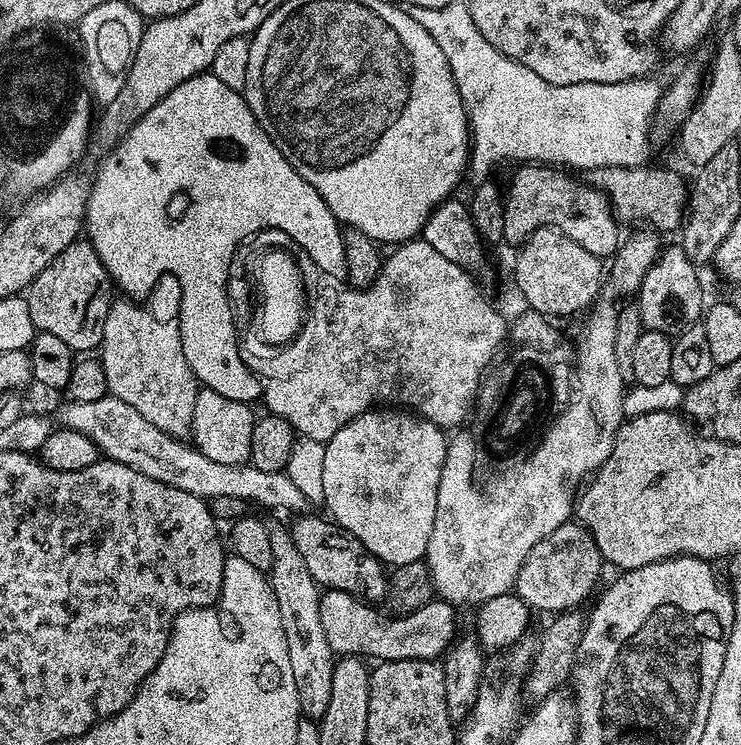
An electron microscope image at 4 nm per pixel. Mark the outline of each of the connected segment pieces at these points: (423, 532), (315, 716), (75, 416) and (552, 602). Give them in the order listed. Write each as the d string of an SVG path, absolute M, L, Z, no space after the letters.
M369 410L363 412L358 418L351 420L334 438L325 443L326 462L322 462L322 501L323 507L328 507L327 515L331 517L340 527L345 528L371 556L379 558L380 563L385 566L398 564L409 564L415 560L424 560L428 555L428 543L430 542L430 530L434 530L434 510L438 510L438 478L442 478L442 462L446 462L446 450L448 449L449 437L445 429L438 427L434 422L425 420L408 410Z
M270 519L265 523L265 528L273 554L270 583L278 602L278 618L282 618L282 634L286 634L286 654L290 654L290 674L294 674L300 711L307 719L319 722L326 714L326 706L330 704L334 663L334 655L326 642L319 613L322 592L316 580L310 578L310 569L306 567L302 554L298 554L298 546L294 546L291 531L285 525L283 528L278 521Z
M106 395L98 398L98 402L64 402L61 405L59 423L90 438L90 442L96 444L97 453L146 474L146 478L174 486L174 490L186 490L207 502L229 495L230 498L240 498L262 508L277 508L280 512L304 514L309 511L310 501L306 494L302 494L302 490L298 490L298 486L294 486L294 482L290 482L287 471L258 470L251 462L214 462L214 458L206 458L206 454L202 454L191 443L163 433L153 423L146 422L141 414L118 397Z
M579 522L563 524L554 530L554 534L546 534L546 538L542 538L542 542L538 542L534 550L526 554L526 562L522 562L522 570L518 570L514 585L515 596L536 612L559 614L579 609L580 603L592 591L597 591L600 564L600 551L588 529Z

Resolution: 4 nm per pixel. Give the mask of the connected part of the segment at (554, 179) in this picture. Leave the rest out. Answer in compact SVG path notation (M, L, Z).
M524 162L517 168L520 169L513 174L512 185L506 188L504 198L504 240L507 243L519 246L530 234L534 234L534 230L556 228L574 238L578 246L586 246L590 254L601 258L615 256L622 243L621 225L603 190L556 166Z

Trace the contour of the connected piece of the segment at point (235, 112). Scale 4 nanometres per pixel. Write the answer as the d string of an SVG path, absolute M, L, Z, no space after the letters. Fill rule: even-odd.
M201 74L182 82L182 86L174 86L158 106L154 106L147 114L140 119L126 135L117 142L115 148L107 153L104 165L97 172L94 172L91 195L88 197L86 207L86 239L98 254L98 258L103 262L104 269L108 271L108 277L112 280L117 289L120 288L125 297L134 301L145 301L154 290L155 284L163 275L173 275L181 283L183 292L183 304L180 310L180 332L182 340L182 350L186 354L186 362L190 362L190 370L196 376L197 381L203 387L214 390L214 394L222 394L222 398L234 398L234 402L252 406L261 399L262 381L256 373L246 366L240 357L240 342L238 339L238 329L232 310L232 302L228 298L228 261L236 254L236 247L247 240L250 234L265 231L269 228L277 228L282 234L294 238L310 258L319 263L320 269L326 274L340 278L345 275L344 266L344 234L342 225L336 219L336 215L322 202L322 194L286 162L282 150L274 146L270 134L262 130L258 118L250 110L250 106L245 102L243 95L234 90L230 90L223 82L218 82L211 74Z

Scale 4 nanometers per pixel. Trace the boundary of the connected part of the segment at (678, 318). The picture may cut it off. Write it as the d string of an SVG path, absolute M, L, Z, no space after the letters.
M680 242L661 247L659 256L646 270L638 289L640 317L645 329L650 332L664 332L675 337L682 330L697 323L705 311L704 288L700 285L697 265L687 257Z

